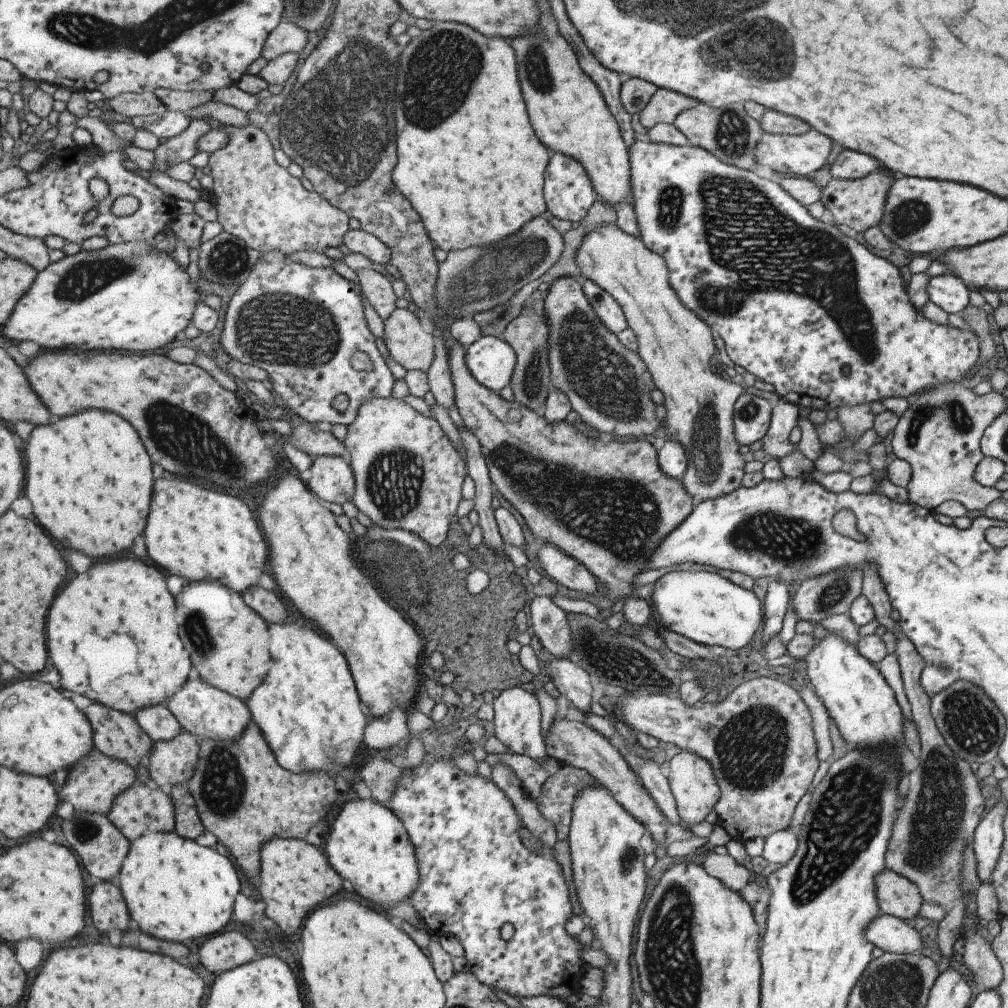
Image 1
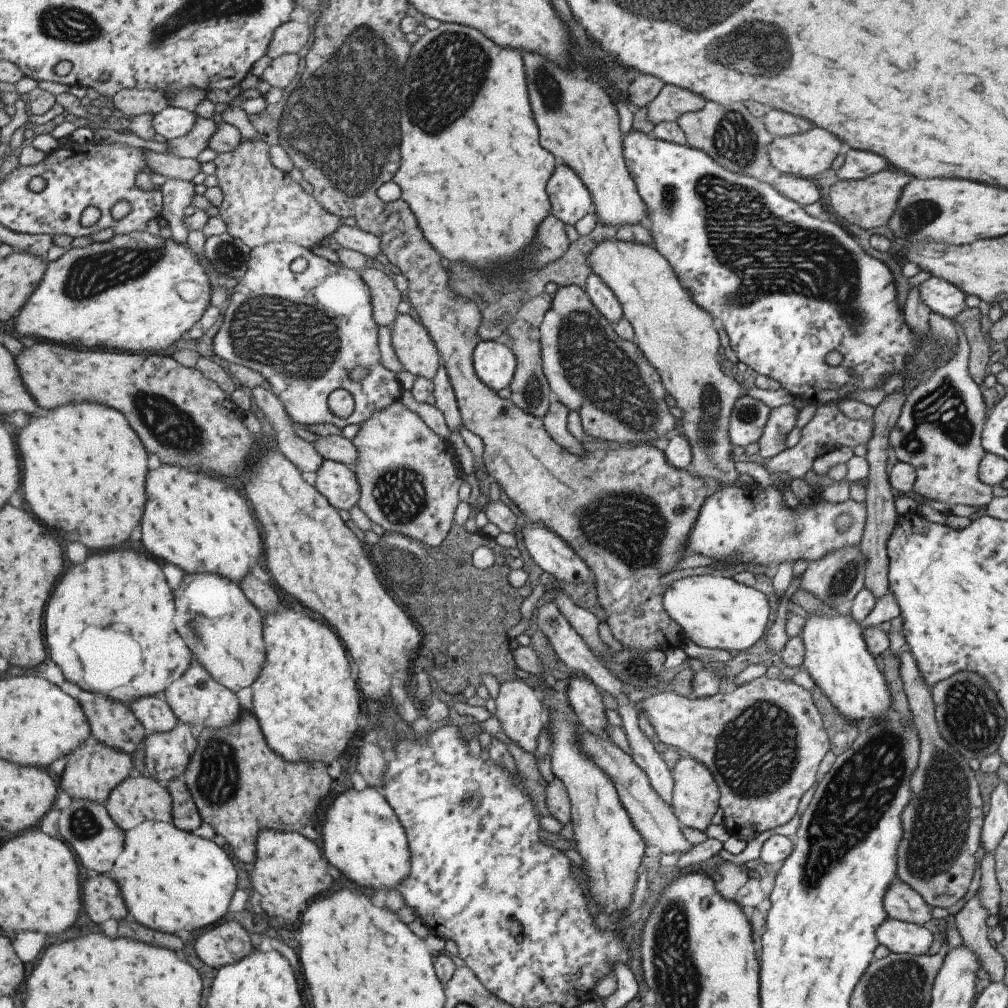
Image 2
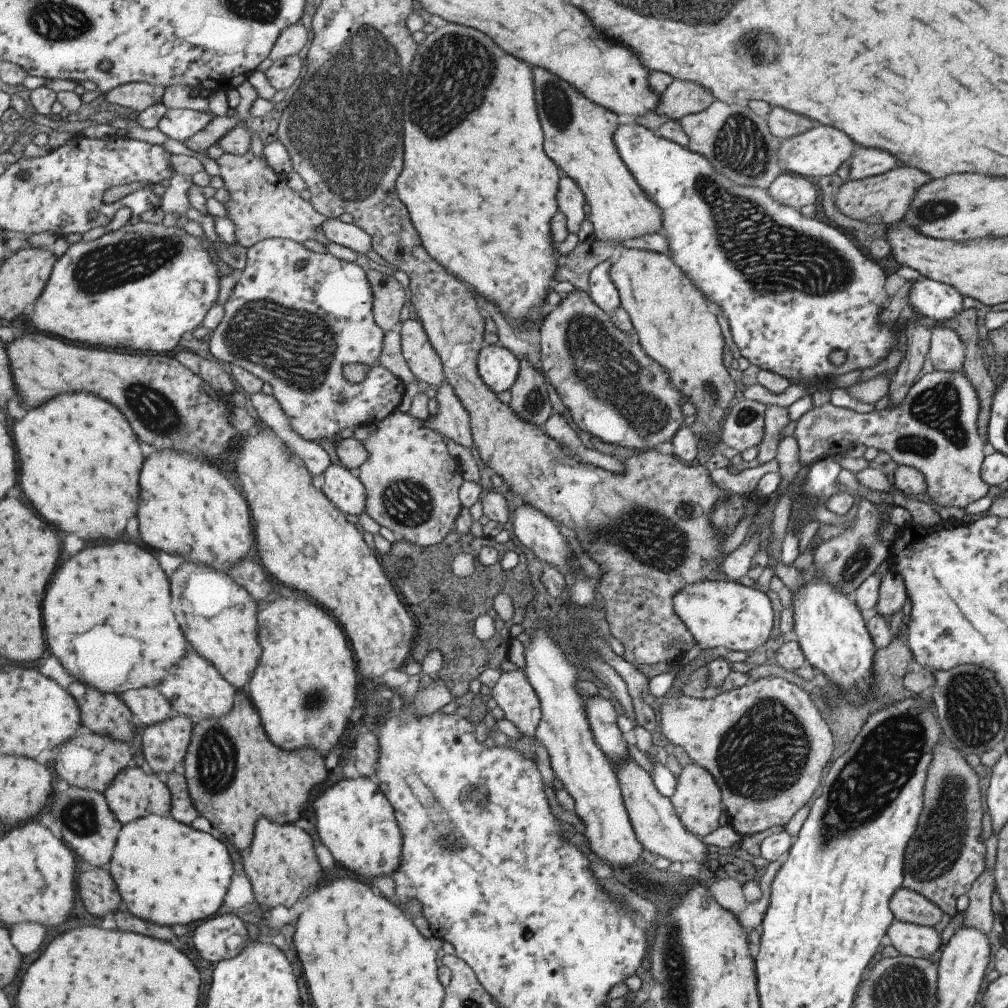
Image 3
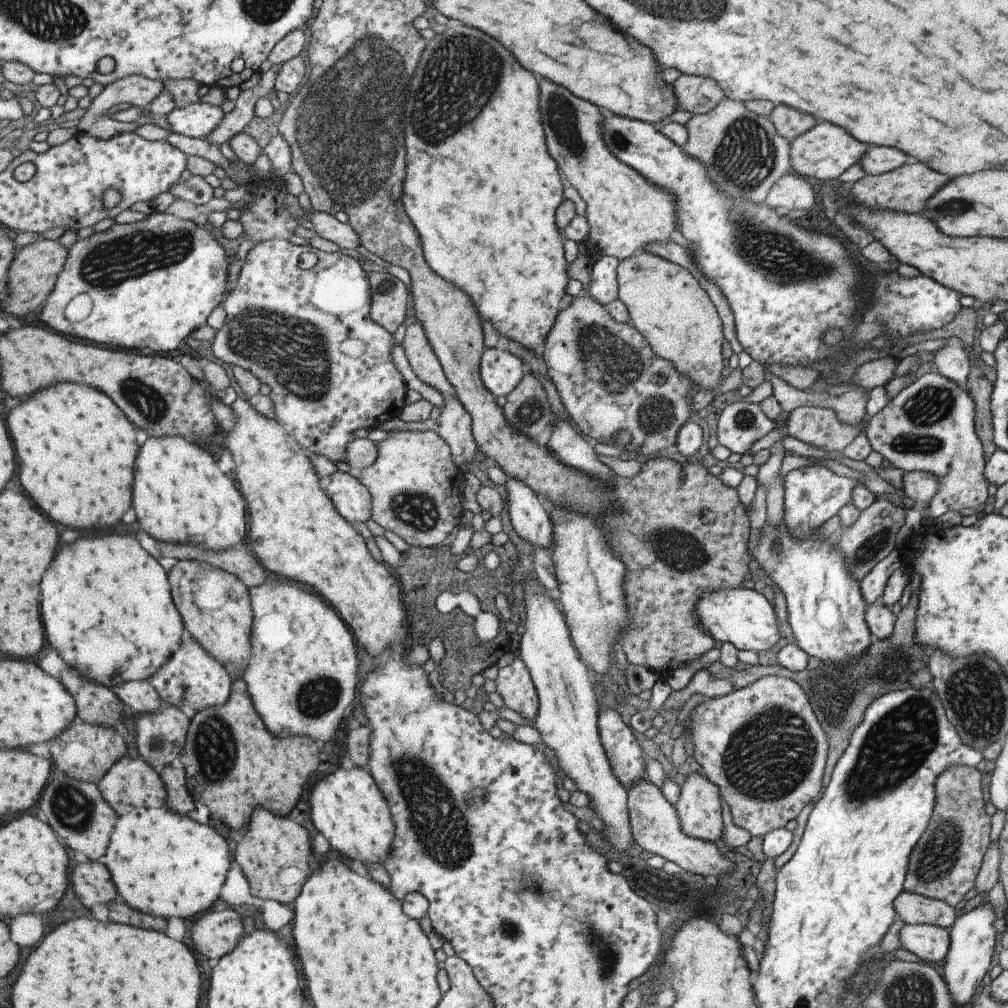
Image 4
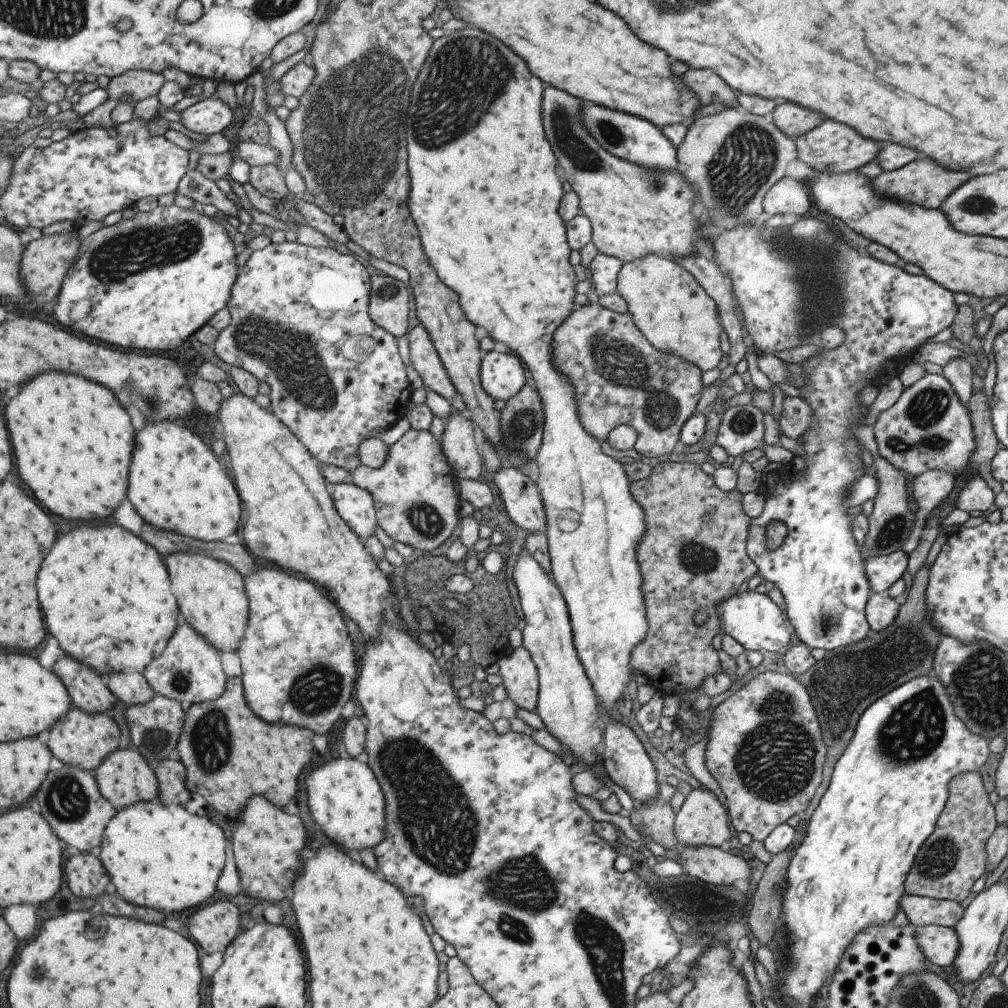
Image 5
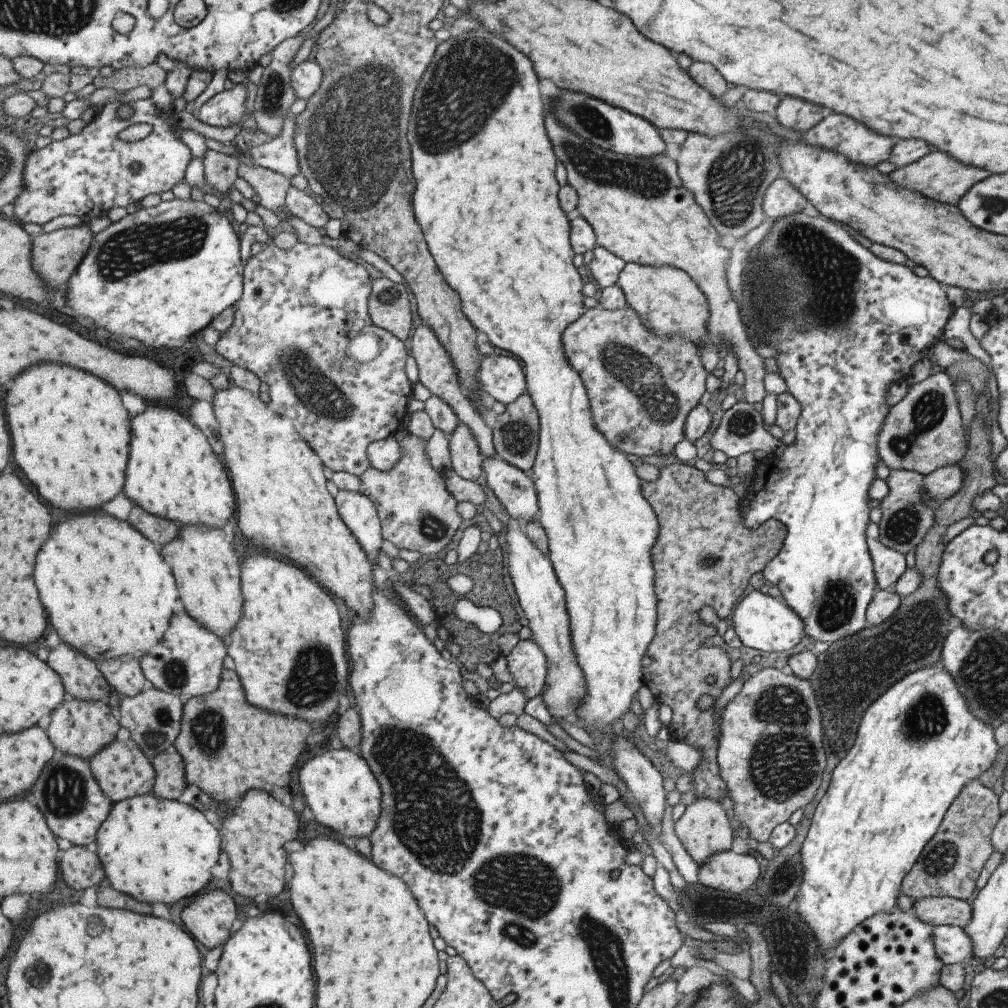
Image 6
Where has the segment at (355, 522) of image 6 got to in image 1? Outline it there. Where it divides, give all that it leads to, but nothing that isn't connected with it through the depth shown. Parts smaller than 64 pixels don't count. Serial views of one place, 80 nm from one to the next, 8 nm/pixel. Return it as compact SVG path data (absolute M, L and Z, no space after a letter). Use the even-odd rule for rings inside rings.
M315 457L310 471L312 476L308 486L317 497L339 506L345 502L352 502L355 488L354 472L346 457Z

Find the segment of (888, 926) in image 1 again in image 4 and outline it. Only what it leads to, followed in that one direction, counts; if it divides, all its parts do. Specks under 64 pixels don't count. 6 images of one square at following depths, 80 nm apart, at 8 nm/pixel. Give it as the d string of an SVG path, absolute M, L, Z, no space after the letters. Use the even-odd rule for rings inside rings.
M904 923L897 932L897 940L903 949L925 963L943 961L949 950L949 933L934 925Z

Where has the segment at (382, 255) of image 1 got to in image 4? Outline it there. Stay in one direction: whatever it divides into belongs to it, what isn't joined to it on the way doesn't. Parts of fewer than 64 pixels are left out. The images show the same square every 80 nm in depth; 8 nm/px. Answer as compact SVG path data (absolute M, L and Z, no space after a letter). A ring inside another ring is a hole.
M311 209L308 213L308 220L320 237L331 241L339 248L354 249L359 246L359 236L351 230L351 226L347 223L341 224L333 215Z

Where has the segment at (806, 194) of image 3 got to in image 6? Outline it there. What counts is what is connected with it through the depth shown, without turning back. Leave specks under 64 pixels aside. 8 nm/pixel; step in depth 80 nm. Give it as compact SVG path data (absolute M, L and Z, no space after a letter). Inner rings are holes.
M778 177L765 188L761 210L766 219L773 220L809 210L809 207L805 198L787 180Z

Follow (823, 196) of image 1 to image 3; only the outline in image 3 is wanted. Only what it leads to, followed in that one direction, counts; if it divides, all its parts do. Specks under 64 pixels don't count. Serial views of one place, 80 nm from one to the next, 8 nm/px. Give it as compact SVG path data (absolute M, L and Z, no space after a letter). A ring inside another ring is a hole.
M901 166L876 176L844 181L835 194L835 208L853 220L863 220L867 224L889 225L905 216L905 212L909 210L909 204L913 204L913 196L917 188L923 184L929 184L927 180L929 176L925 176L923 172Z

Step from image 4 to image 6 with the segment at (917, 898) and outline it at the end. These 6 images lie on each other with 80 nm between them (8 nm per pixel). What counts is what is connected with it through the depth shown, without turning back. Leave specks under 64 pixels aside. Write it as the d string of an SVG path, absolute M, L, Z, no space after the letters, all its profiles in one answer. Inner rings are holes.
M927 897L912 902L913 912L925 924L963 928L971 918L971 905L952 897Z

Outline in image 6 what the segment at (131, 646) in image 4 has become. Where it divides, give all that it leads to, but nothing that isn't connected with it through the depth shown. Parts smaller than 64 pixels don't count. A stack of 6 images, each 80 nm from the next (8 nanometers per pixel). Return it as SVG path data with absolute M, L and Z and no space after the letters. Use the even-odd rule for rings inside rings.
M81 514L59 524L51 540L43 546L35 566L35 580L39 592L43 592L43 604L47 604L51 624L61 640L97 663L109 658L125 661L137 657L140 660L159 644L171 627L175 612L184 608L175 578L171 564L167 564L151 540L131 524L107 514Z

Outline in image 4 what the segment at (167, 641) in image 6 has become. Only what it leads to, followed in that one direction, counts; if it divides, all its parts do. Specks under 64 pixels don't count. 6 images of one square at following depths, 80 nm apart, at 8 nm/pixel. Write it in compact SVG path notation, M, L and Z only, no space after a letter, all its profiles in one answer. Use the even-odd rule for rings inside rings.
M186 634L185 640L168 663L165 663L149 680L158 690L163 702L177 705L190 714L213 707L222 707L231 698L234 681L217 658Z

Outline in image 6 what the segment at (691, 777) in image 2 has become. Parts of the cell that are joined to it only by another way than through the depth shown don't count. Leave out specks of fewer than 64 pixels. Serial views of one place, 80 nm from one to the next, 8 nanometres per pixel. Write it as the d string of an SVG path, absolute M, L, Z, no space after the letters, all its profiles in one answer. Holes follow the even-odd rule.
M695 798L689 806L684 808L679 820L673 824L674 833L683 845L685 852L691 859L701 866L717 852L727 852L732 846L732 831L722 806L709 798Z

